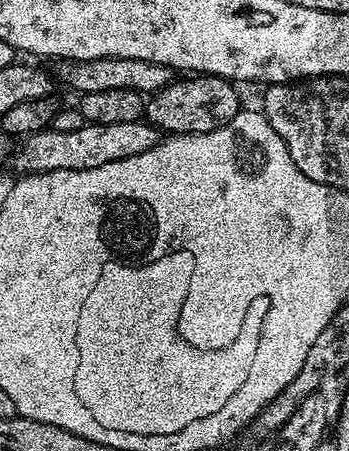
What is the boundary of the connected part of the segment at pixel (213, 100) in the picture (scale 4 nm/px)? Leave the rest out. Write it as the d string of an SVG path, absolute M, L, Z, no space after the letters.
M183 76L169 86L163 86L160 90L152 93L145 102L145 118L152 126L158 126L160 131L168 135L177 134L204 134L213 132L217 128L230 124L233 116L239 113L241 103L239 103L239 94L234 85L228 79L216 78L214 76Z

